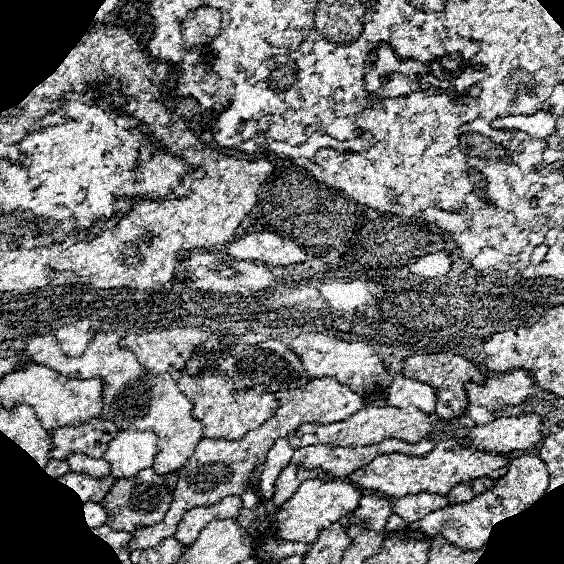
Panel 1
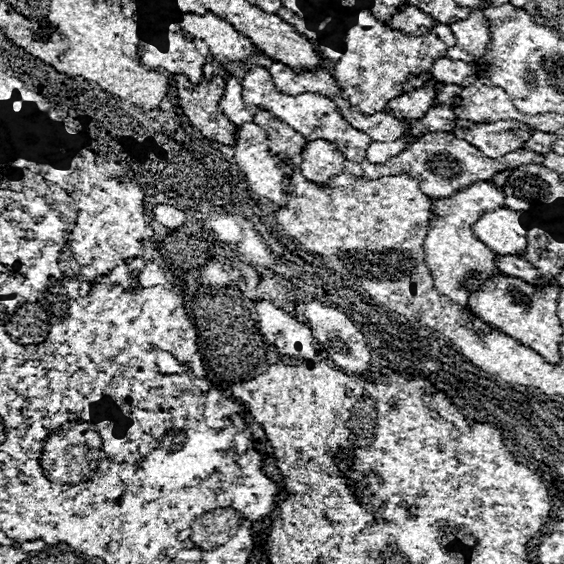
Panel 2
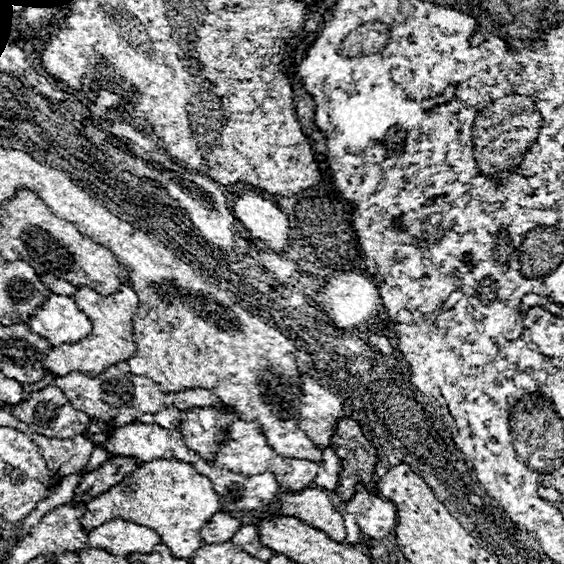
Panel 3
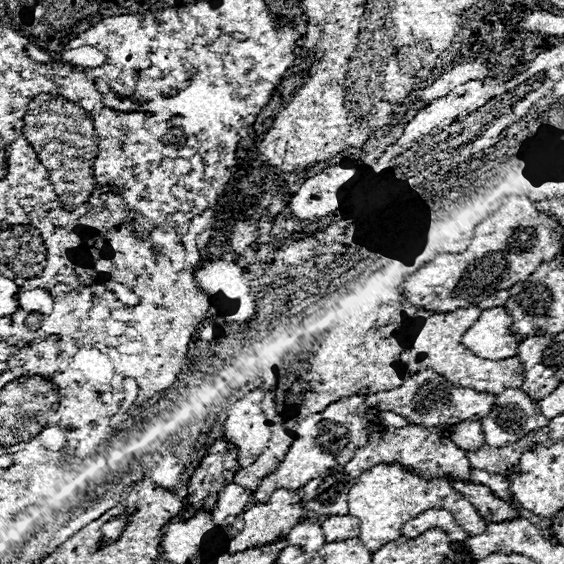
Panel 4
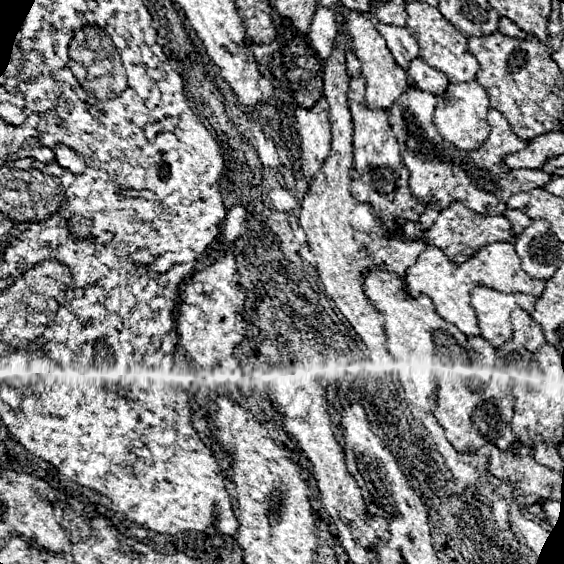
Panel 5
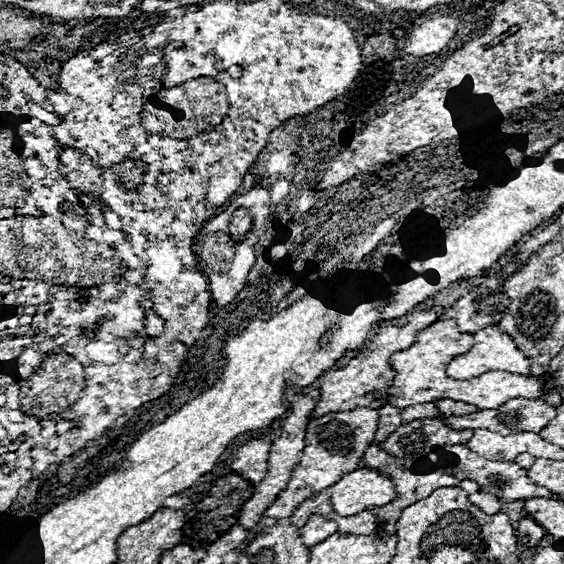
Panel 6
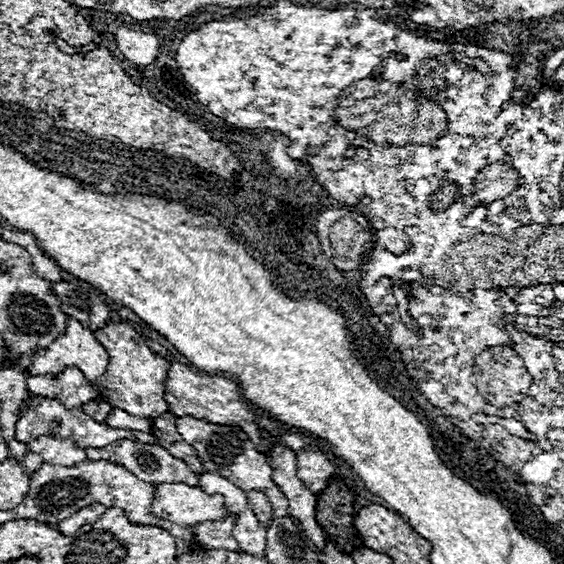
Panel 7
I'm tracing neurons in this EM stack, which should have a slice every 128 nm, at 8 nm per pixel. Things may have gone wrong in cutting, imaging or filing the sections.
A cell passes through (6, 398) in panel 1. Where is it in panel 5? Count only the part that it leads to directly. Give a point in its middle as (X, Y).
(476, 409)

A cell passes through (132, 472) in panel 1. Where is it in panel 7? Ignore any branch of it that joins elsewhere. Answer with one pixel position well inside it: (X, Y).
(80, 347)

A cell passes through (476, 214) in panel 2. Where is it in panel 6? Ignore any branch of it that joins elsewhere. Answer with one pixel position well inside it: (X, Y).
(421, 381)

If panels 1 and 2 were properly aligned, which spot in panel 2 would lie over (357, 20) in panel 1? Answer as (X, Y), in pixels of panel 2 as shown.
(65, 447)

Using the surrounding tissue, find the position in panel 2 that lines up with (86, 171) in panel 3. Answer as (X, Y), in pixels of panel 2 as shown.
(480, 376)

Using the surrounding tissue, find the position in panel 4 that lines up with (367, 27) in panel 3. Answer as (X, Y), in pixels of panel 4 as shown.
(214, 29)

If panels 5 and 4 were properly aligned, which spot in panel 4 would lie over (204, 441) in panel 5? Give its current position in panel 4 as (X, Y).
(283, 97)

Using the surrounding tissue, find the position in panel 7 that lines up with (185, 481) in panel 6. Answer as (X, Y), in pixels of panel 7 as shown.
(369, 473)

